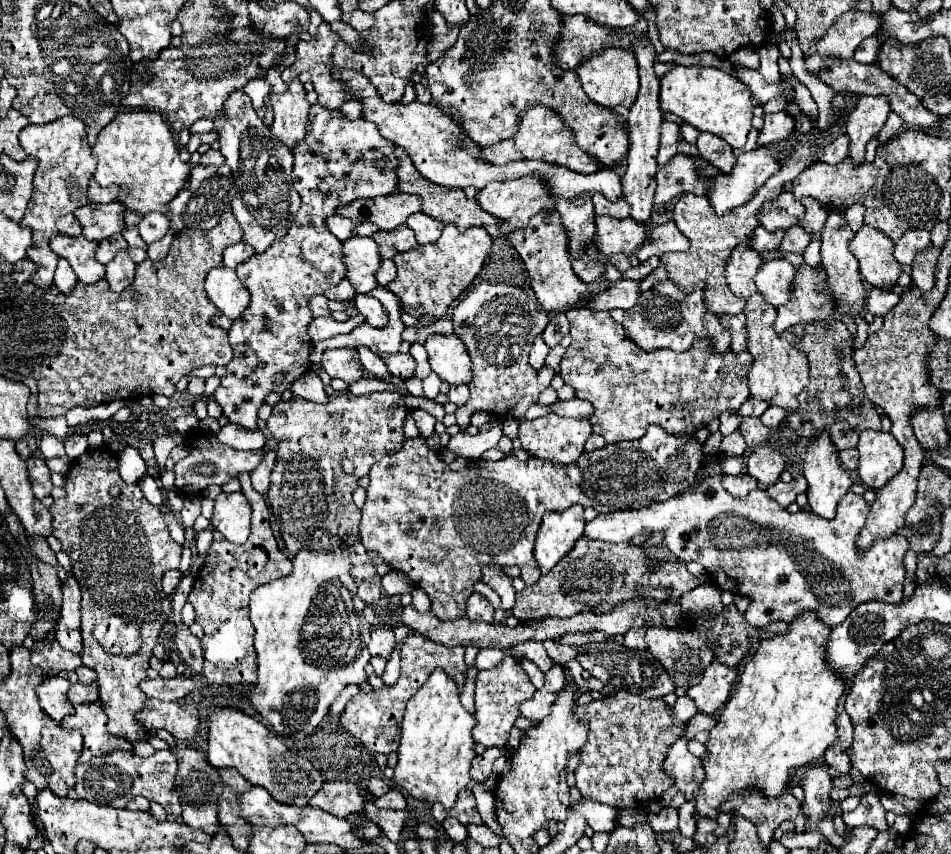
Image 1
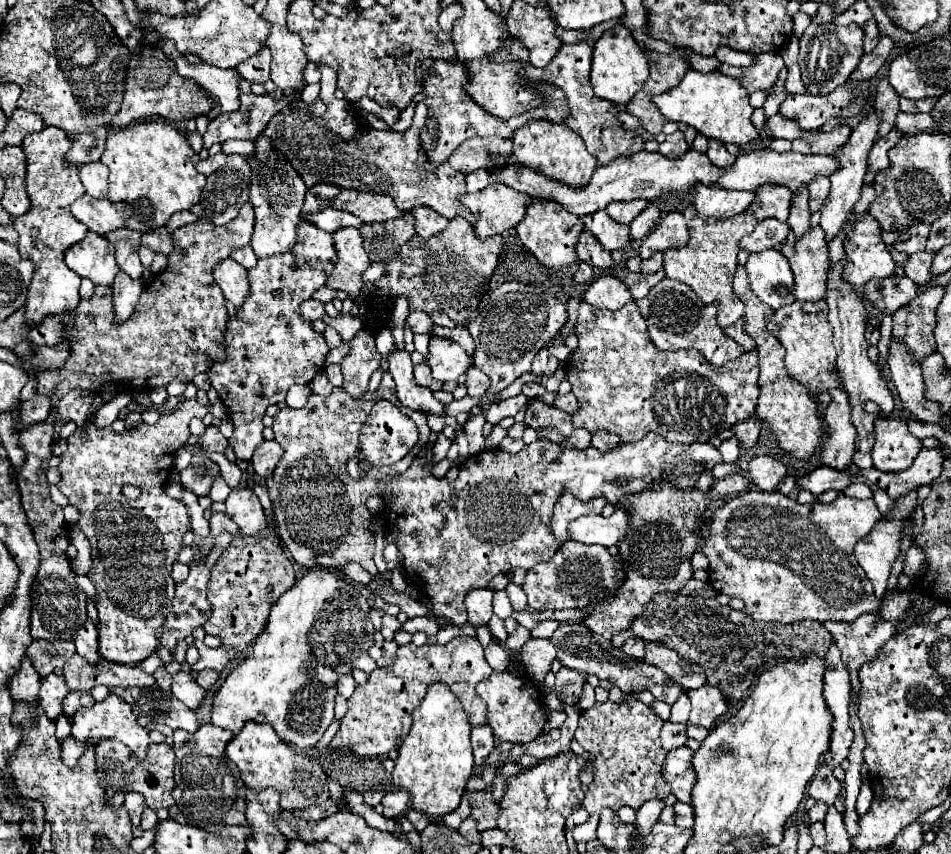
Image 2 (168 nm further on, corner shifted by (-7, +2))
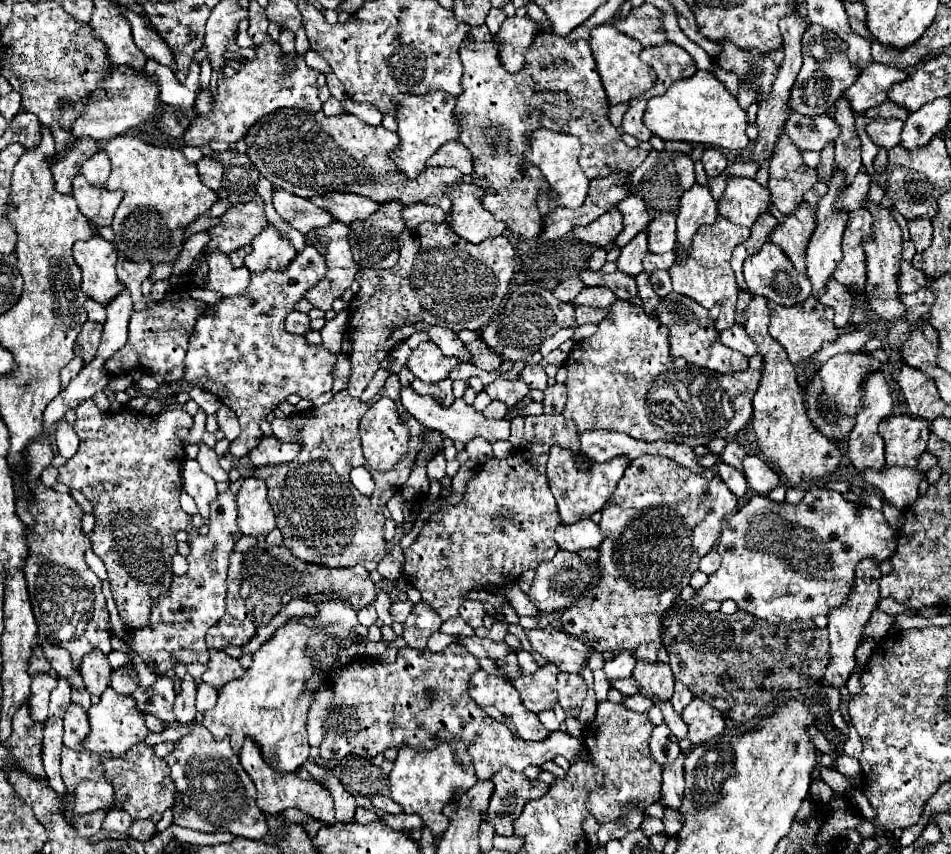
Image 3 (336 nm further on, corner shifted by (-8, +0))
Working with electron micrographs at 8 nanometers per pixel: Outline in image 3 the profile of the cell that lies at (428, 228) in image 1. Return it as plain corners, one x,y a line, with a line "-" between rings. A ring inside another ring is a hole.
419,203
419,205
409,205
409,207
403,209
403,223
407,227
411,227
411,229
421,225
421,223
425,223
425,221
443,223
445,219
447,219
447,213
441,207
437,207
437,205

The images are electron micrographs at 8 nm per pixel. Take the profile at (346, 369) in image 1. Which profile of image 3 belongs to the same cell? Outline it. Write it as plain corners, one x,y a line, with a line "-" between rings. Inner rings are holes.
423,223
415,229
405,229
399,237
399,261
393,269
363,269
357,275
361,289
355,293
349,311
349,339
353,341
351,351
351,381
349,381
349,395
361,397
367,389
369,381
373,379
379,363
397,347
395,343
405,341
415,331
425,331
427,325
443,325
451,331
479,331
495,311
503,305
505,295
509,293
509,281
515,271
515,251
507,237
499,235
493,239
485,239
479,245
463,241
459,235
453,233
451,225
447,223

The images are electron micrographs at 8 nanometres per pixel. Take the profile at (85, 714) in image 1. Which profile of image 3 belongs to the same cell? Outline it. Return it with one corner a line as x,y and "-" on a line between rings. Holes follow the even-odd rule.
111,687
105,689
105,693
101,695
101,701
97,705
91,705
91,709
87,711
89,717
89,735
83,741
83,747
93,751
93,753
111,753
111,755
123,755
131,745
135,745
137,741
143,741
147,737
147,727
145,727
145,719
139,713
139,709
135,709
135,699
131,695
119,695
115,693

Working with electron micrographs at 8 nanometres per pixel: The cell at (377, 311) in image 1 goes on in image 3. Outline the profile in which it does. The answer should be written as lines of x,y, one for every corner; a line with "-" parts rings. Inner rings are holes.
431,325
427,327
427,333
431,337
431,341
435,341
435,345
445,353
445,355
453,355
459,357
463,363
469,361
469,353
465,349
465,345
459,341
457,333
451,329
443,329
439,325

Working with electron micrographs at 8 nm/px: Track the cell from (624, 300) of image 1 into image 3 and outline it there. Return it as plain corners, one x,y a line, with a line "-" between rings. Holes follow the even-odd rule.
585,287
577,297
575,297
575,305
587,305
587,307
595,307
595,309
605,309
611,307
617,301
617,295
607,289
607,287

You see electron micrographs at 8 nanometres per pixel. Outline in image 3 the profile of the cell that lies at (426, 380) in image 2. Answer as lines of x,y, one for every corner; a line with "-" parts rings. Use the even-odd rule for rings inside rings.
415,379
411,383
411,387
419,393
419,395
433,395
439,401
443,401
445,405
451,405
453,401
453,393
451,393
451,379
441,381
441,383
425,383
421,379

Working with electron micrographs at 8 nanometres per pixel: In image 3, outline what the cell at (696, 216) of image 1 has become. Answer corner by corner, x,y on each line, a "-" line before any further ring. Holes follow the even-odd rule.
719,215
713,225
699,227
699,231
693,237
691,249
687,249
687,257
683,261
675,261
669,269
673,289
677,293
683,293
683,295
695,299
699,305
703,305
707,309
711,309
715,303
721,303
721,313
715,323
717,331
731,327
735,321
735,303
737,303
739,291
737,291
737,281
735,281
735,273
729,265
729,259
731,259
733,247
747,241
747,237
749,237
747,227
735,225

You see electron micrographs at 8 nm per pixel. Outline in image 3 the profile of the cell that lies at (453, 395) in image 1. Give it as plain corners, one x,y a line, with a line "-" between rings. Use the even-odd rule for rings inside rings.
499,377
499,379
495,379
493,383
485,385
483,391
485,391
491,399
503,401
503,403
507,403
509,407
513,407
513,405
515,405
519,399
523,399
531,389
529,389
527,383
523,383
521,379
509,381
509,379

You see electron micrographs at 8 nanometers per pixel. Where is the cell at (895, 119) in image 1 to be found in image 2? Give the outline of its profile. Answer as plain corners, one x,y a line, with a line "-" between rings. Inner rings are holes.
892,129
884,139
880,139
878,143
874,143
870,155
868,155
868,173
878,173
880,169
888,167
888,149
894,147
898,143
898,139
902,137
900,131

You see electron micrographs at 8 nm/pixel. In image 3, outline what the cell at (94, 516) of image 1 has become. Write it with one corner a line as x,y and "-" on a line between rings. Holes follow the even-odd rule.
93,401
79,405
75,431
79,435
79,451
63,467
59,467
59,483
79,489
93,505
95,529
91,531
91,543
95,555
105,563
111,583
111,593
119,609
119,617
129,631
147,627
151,607
171,587
173,571
171,557
177,553
175,533
189,527
191,515
179,507
181,493
181,467
185,461
183,443
177,437
177,429
193,427
193,417
175,407
157,415
145,415
137,411
99,411

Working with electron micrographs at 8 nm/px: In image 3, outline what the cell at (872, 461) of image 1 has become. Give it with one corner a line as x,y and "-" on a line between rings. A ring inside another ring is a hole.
893,415
879,423
885,441
887,467
917,467
919,455
927,447
929,421
907,415

